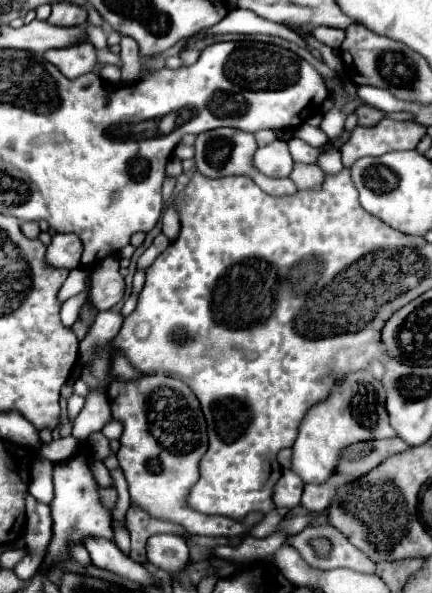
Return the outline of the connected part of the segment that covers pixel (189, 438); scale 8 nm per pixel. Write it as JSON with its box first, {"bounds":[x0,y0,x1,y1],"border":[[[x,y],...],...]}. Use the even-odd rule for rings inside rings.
{"bounds":[107,374,263,536],"border":[[[163,374],[113,380],[107,388],[107,398],[113,418],[123,422],[117,460],[127,478],[133,506],[139,506],[153,518],[175,522],[189,534],[205,536],[241,536],[263,520],[261,512],[251,512],[243,520],[231,520],[201,514],[187,506],[187,494],[199,478],[199,458],[207,450],[207,432],[199,400],[185,382]]]}

